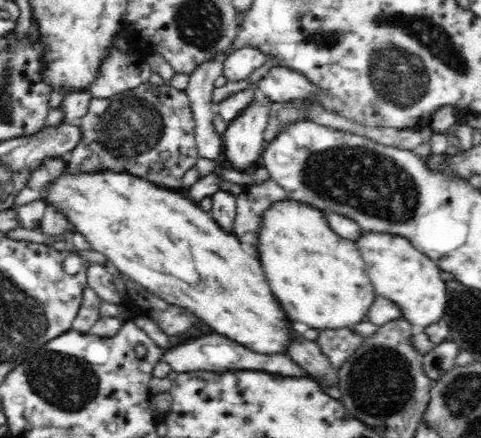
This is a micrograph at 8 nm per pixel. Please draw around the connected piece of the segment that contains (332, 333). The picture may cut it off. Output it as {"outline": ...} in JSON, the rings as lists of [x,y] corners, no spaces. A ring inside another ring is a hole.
{"outline":[[[347,327],[343,329],[327,328],[317,331],[315,341],[317,345],[320,345],[320,350],[327,356],[331,367],[336,370],[361,341],[361,336]]]}

